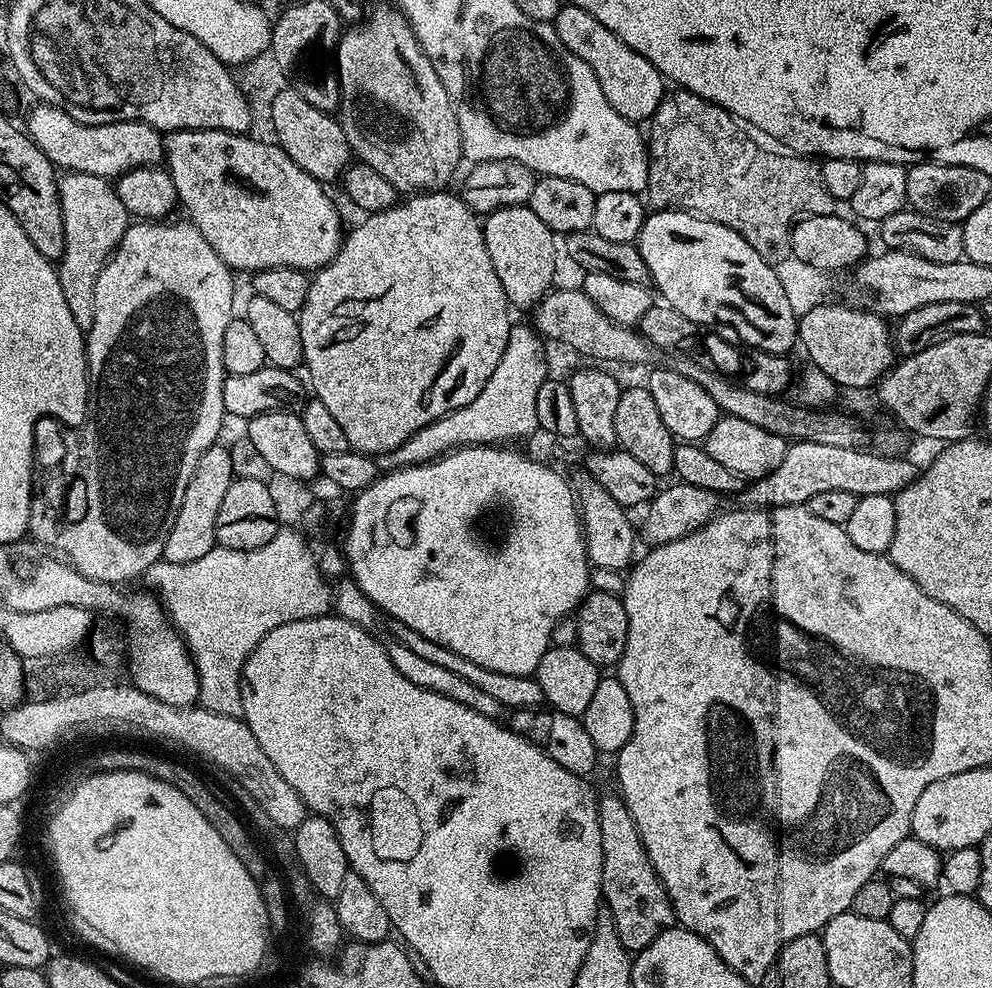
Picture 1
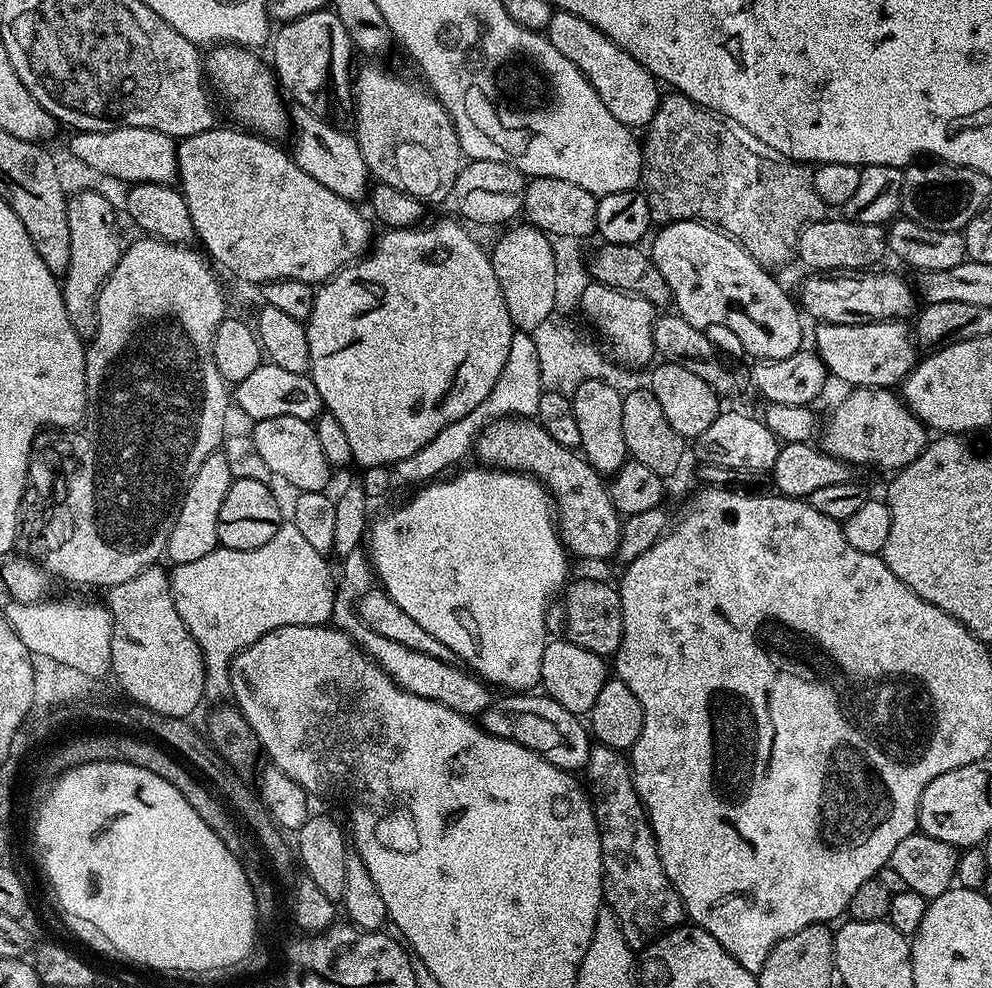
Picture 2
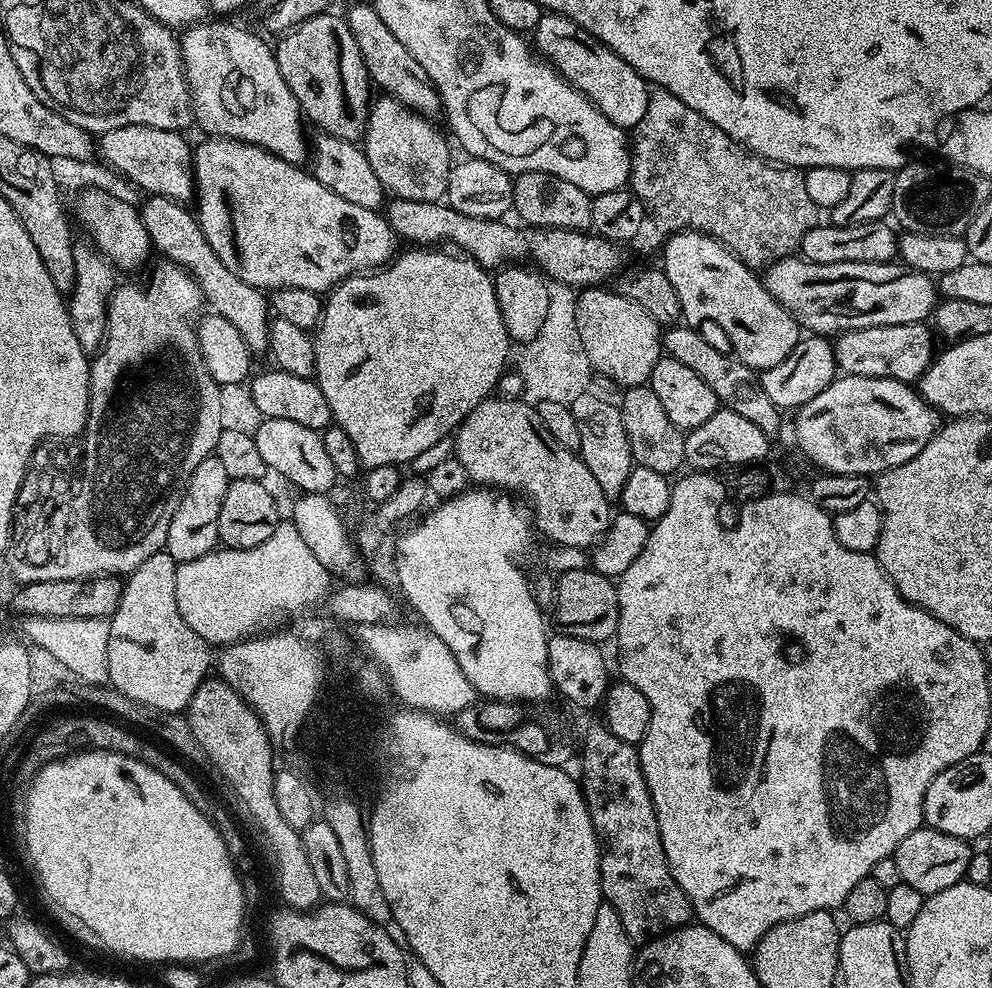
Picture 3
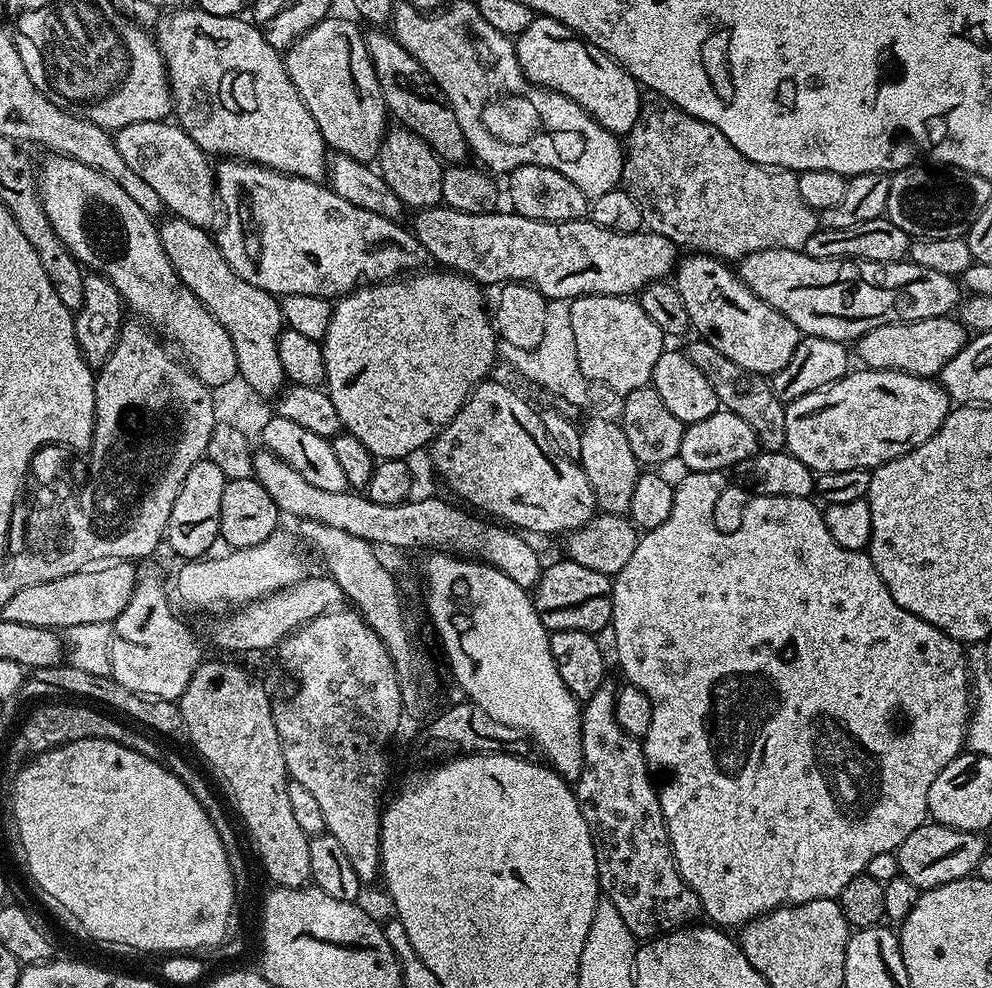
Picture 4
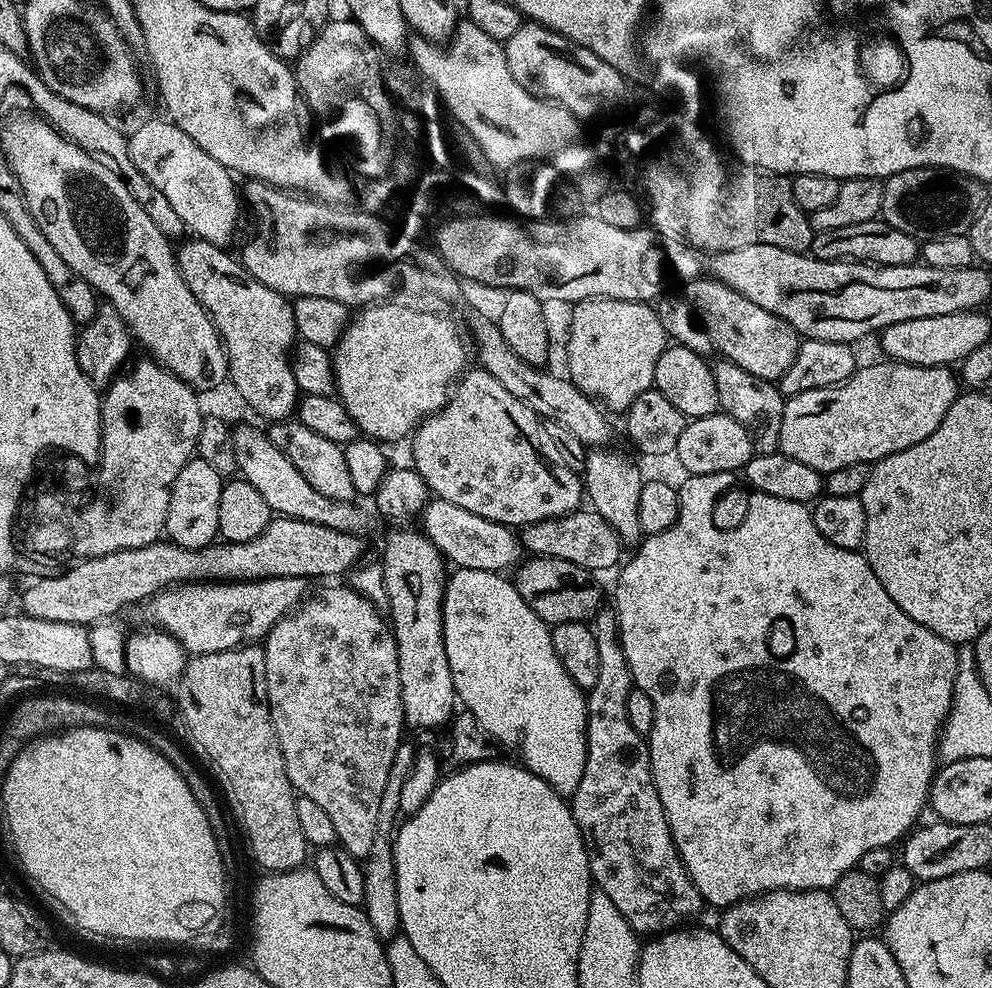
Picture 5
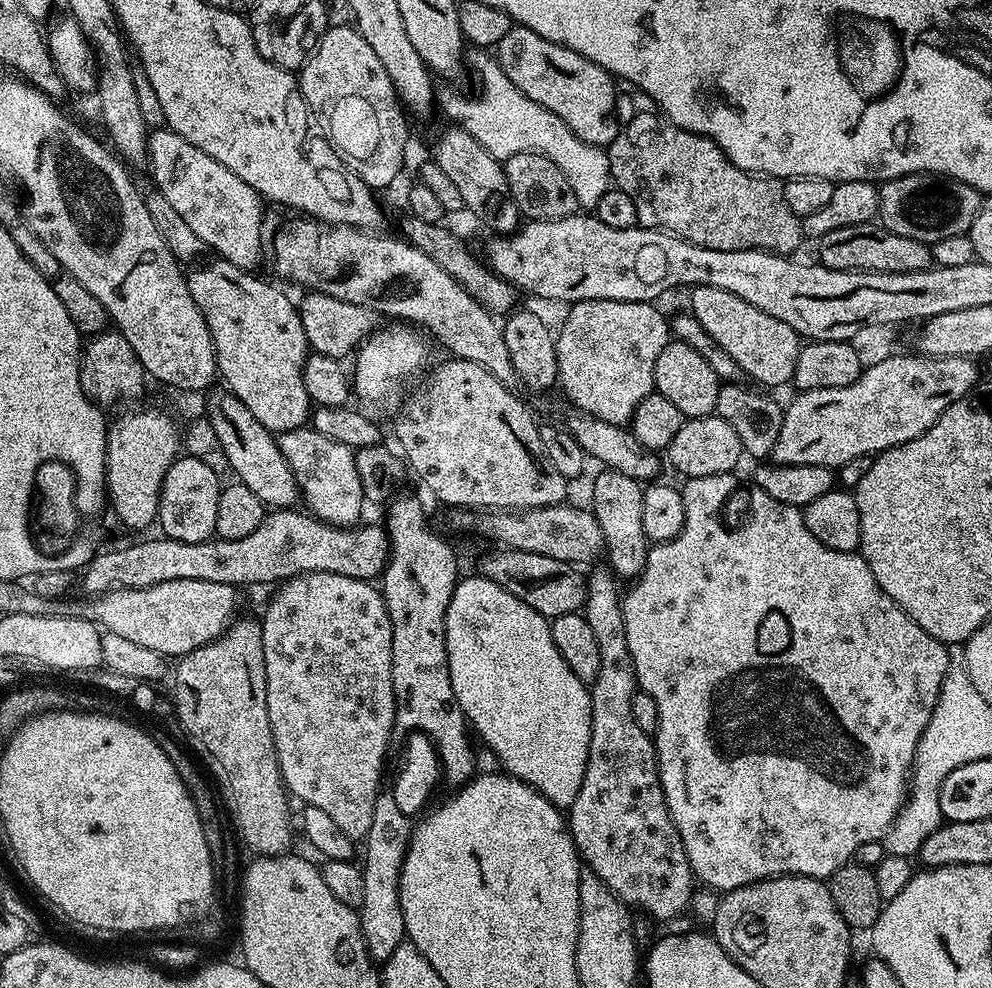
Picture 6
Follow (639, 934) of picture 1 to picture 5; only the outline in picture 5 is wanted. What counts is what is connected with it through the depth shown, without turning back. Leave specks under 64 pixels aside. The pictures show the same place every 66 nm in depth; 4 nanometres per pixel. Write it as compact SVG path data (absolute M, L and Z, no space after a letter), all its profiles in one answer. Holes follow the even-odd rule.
M608 606L601 607L600 611L592 617L590 627L594 634L594 642L598 645L598 679L594 682L594 686L587 689L586 692L586 730L584 731L584 738L588 742L588 753L586 754L586 770L582 774L582 782L578 782L578 790L570 797L572 813L578 822L580 833L584 839L584 845L588 851L593 885L599 891L604 892L606 898L610 898L610 902L614 902L614 906L618 906L618 910L622 910L626 922L630 922L630 926L637 934L645 934L644 932L648 932L647 934L671 932L681 926L687 925L689 922L695 921L692 919L699 914L700 908L702 909L700 892L694 886L694 882L690 878L690 874L686 870L682 858L676 852L676 840L672 836L668 819L664 813L664 807L658 798L656 784L652 780L648 741L638 730L634 730L634 726L630 726L630 718L626 718L626 698L632 693L634 685L632 683L632 675L630 674L630 666L626 662L626 654L620 645L620 631L618 630L615 611Z

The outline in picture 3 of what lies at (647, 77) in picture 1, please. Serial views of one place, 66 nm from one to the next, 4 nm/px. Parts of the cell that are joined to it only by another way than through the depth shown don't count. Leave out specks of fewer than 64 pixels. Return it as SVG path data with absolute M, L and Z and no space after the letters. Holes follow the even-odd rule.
M541 15L534 39L535 51L586 99L591 100L602 114L606 114L614 126L631 130L638 126L638 122L642 122L642 114L646 114L648 105L650 85L640 77L638 70L634 70L634 66L630 66L630 62L618 58L614 50L607 48L601 40L565 16Z

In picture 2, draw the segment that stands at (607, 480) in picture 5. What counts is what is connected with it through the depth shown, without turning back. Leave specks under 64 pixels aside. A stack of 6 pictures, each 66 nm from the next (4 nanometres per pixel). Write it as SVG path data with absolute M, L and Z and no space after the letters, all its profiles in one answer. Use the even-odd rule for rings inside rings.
M587 380L570 393L570 399L578 421L579 451L595 472L615 474L630 459L622 438L622 393L601 380Z

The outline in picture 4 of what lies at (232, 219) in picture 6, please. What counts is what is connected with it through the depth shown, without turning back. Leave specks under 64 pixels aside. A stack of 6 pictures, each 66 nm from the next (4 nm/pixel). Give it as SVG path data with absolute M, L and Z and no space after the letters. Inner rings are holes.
M155 120L154 122L134 122L130 126L119 129L114 136L118 146L118 154L126 161L126 166L134 170L134 174L142 174L149 184L162 198L165 209L171 215L182 218L199 228L211 229L218 216L218 197L216 195L216 174L213 161L207 152L203 152L198 145L190 139L176 122Z

